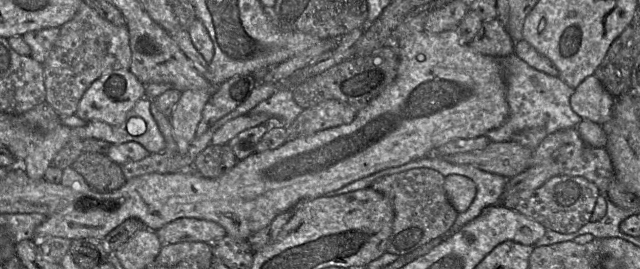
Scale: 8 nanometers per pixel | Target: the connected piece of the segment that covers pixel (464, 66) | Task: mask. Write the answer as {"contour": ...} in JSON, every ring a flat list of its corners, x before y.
{"contour":[[459,27,441,33,421,31,398,40,400,62,396,78,356,113,349,124,319,131,313,135,286,141,274,150,253,153,218,178,206,178,192,170,174,173,150,173,125,181,116,190,98,192,92,189,71,166,62,169,61,184,90,196,95,203,78,208,70,206,49,216,34,230,33,241,38,243,49,237,103,239,110,231,129,218,137,218,145,228,156,231,179,218,213,221,221,225,226,234,248,240,255,232,267,227,280,213,293,209,305,200,325,196,356,180,381,170,401,166,432,154,437,148,456,139,475,138,501,126,509,116,506,100,506,83,501,57,475,51,469,44,460,43]]}

